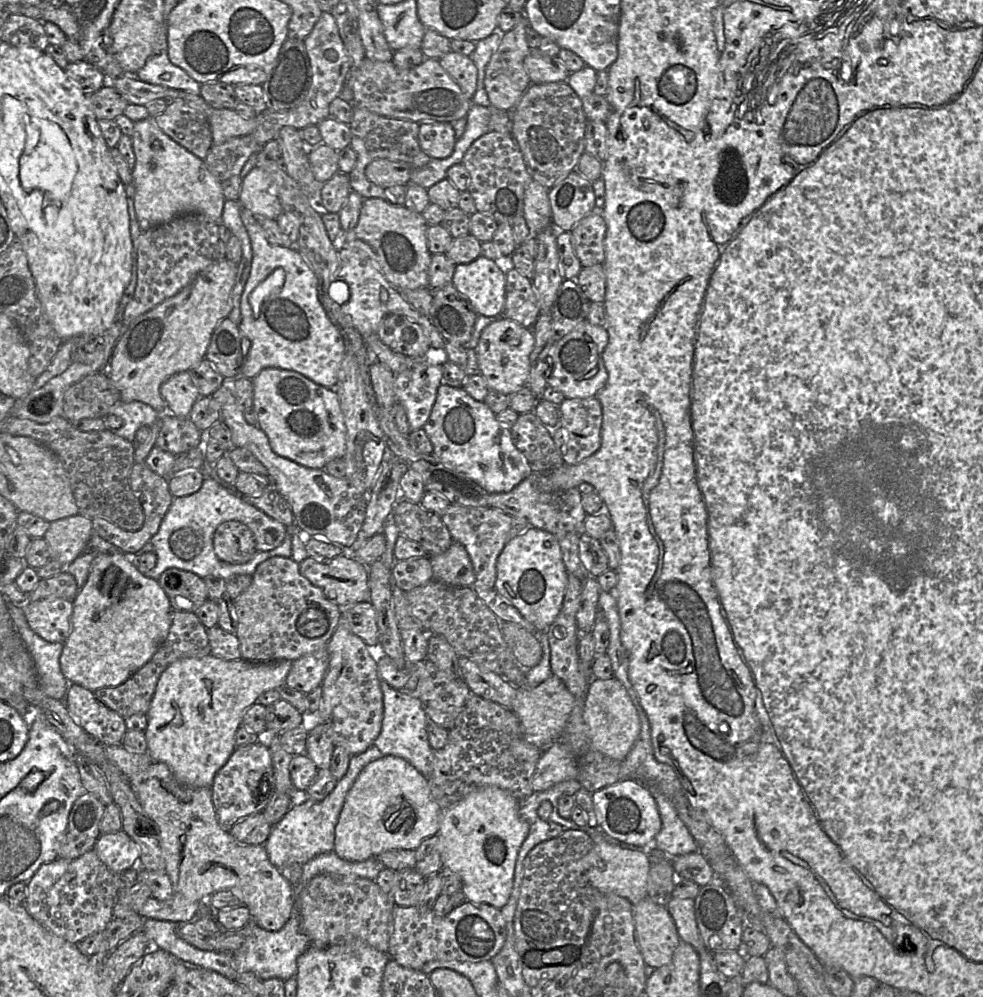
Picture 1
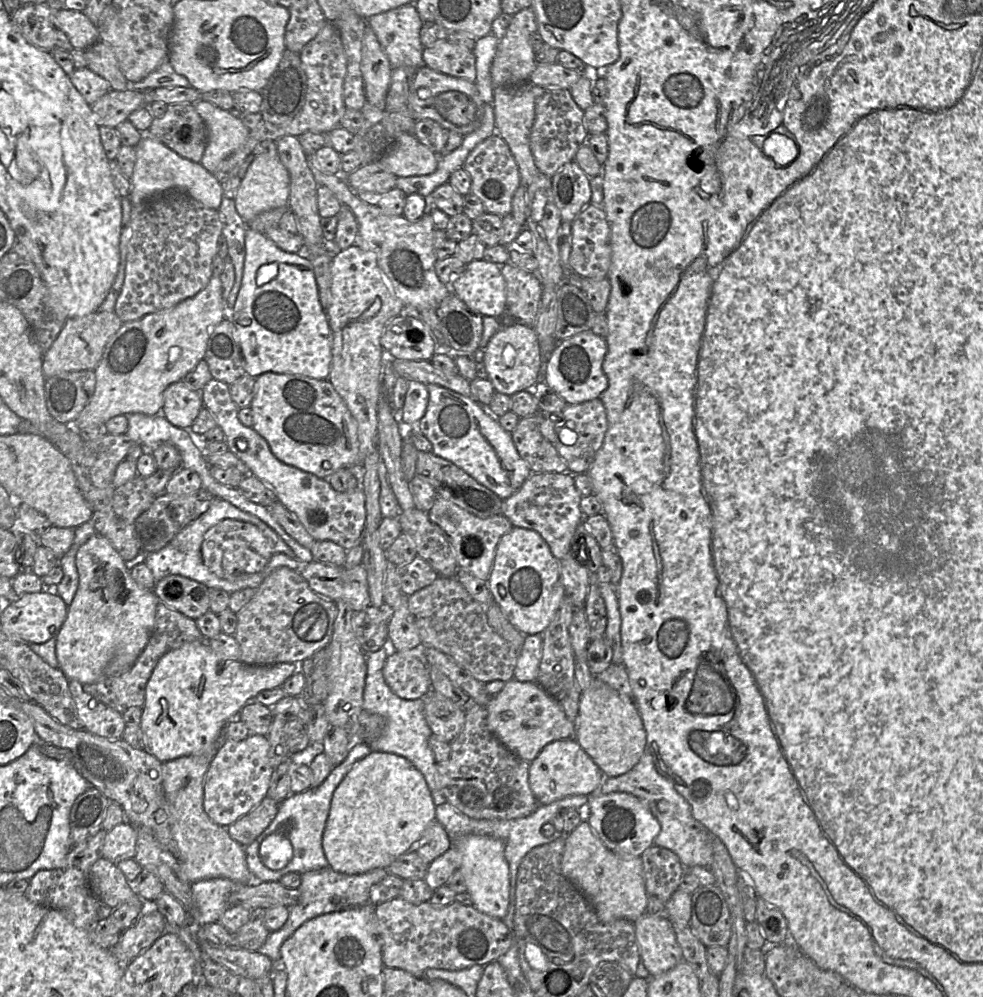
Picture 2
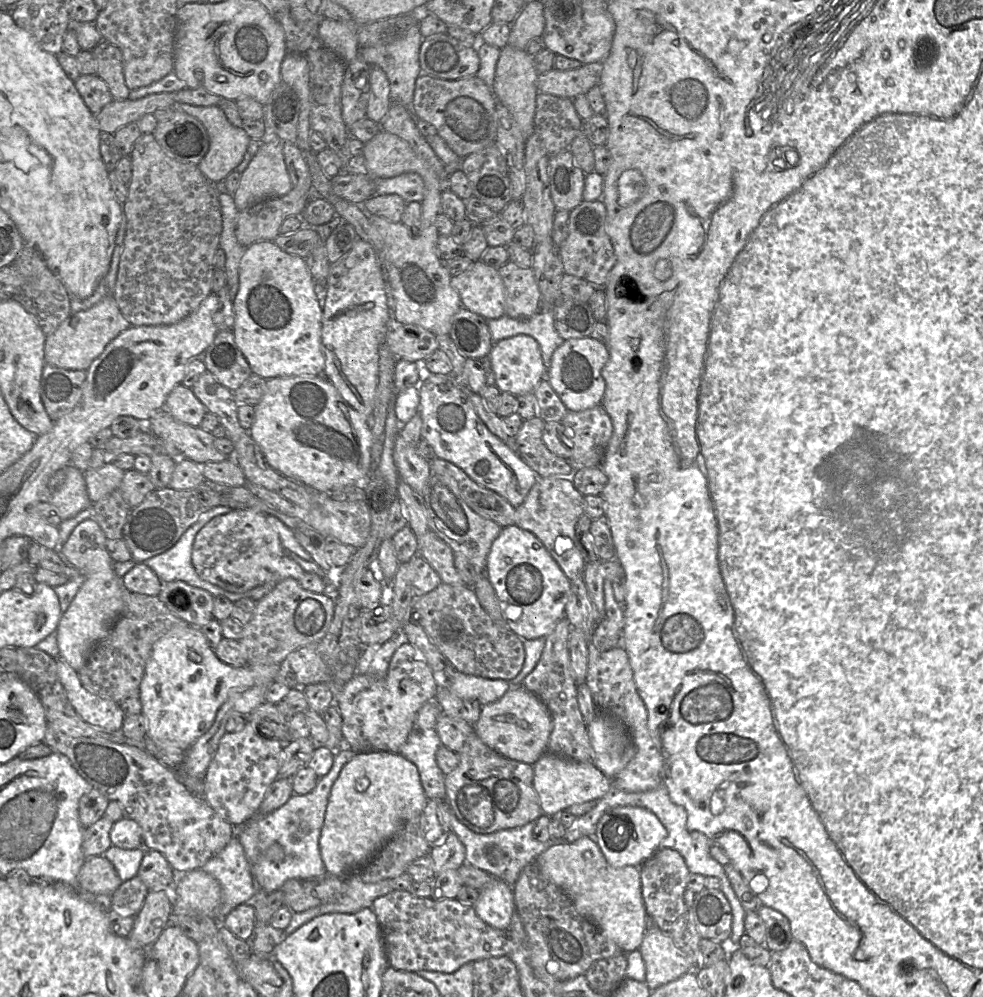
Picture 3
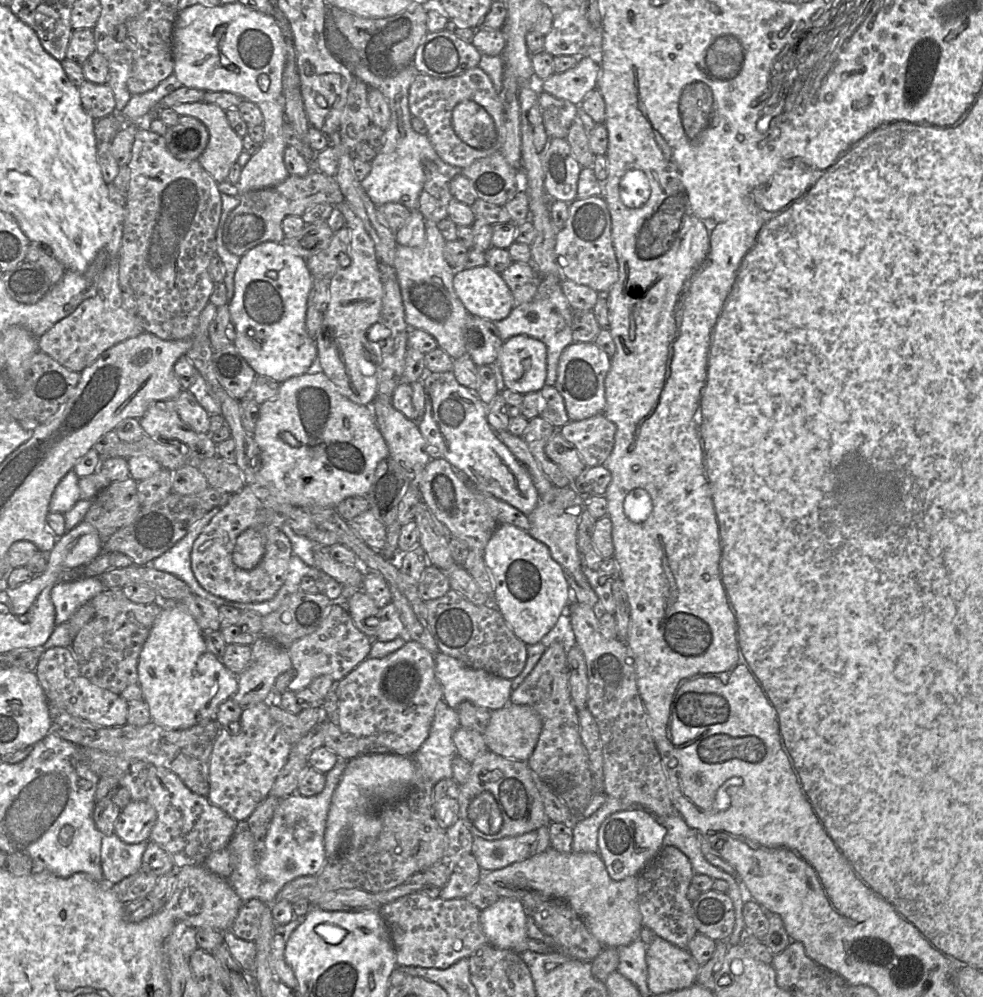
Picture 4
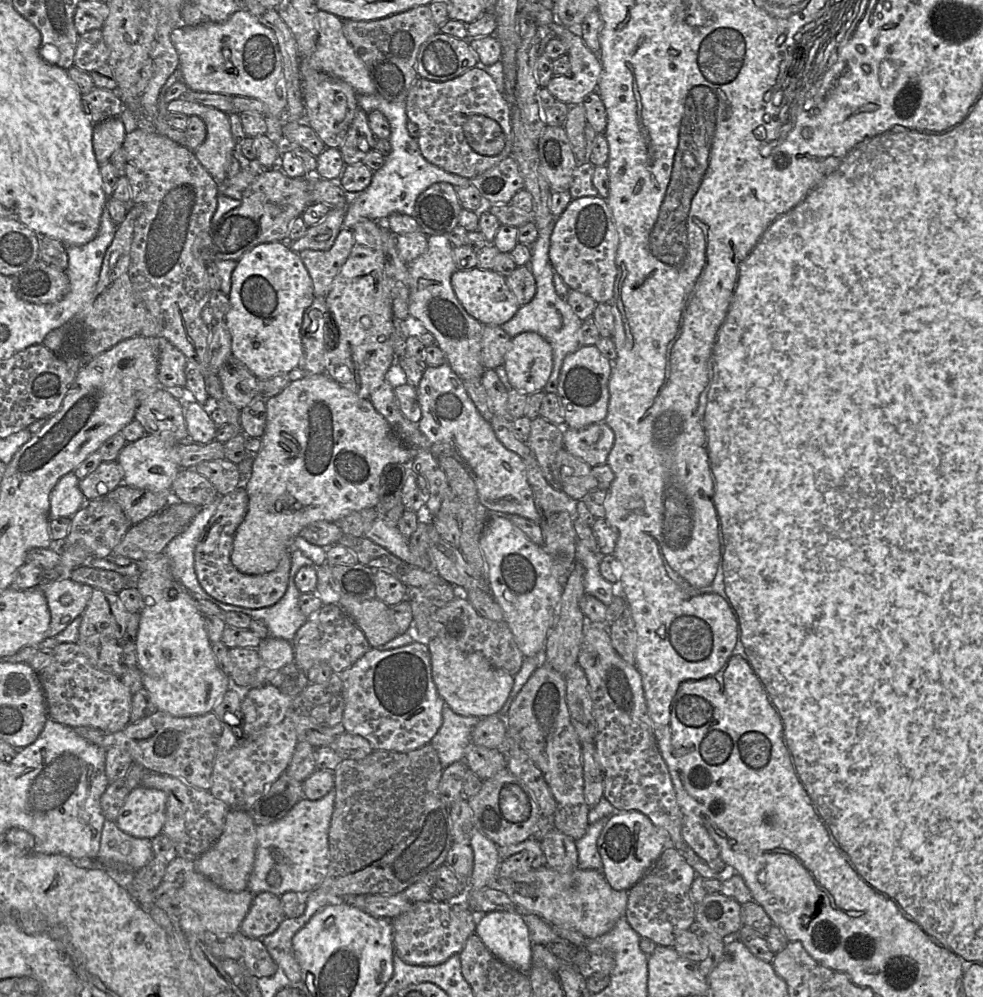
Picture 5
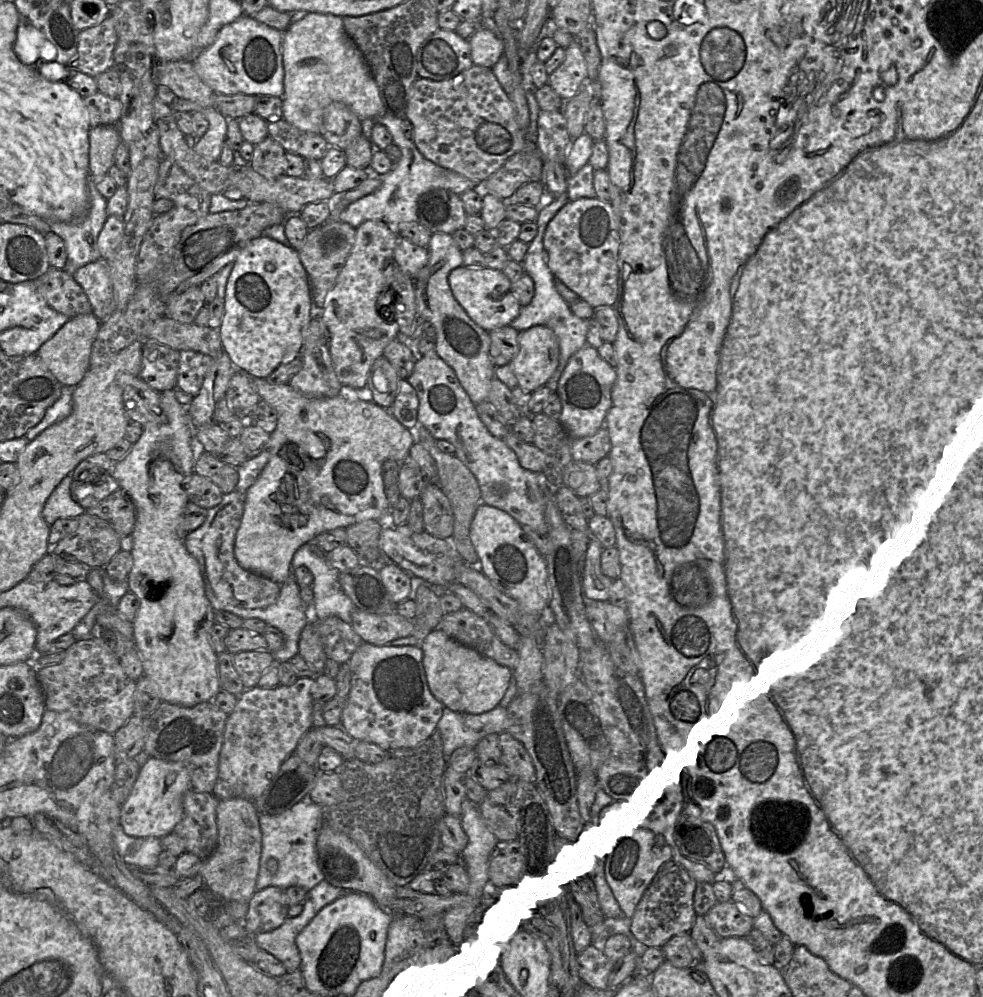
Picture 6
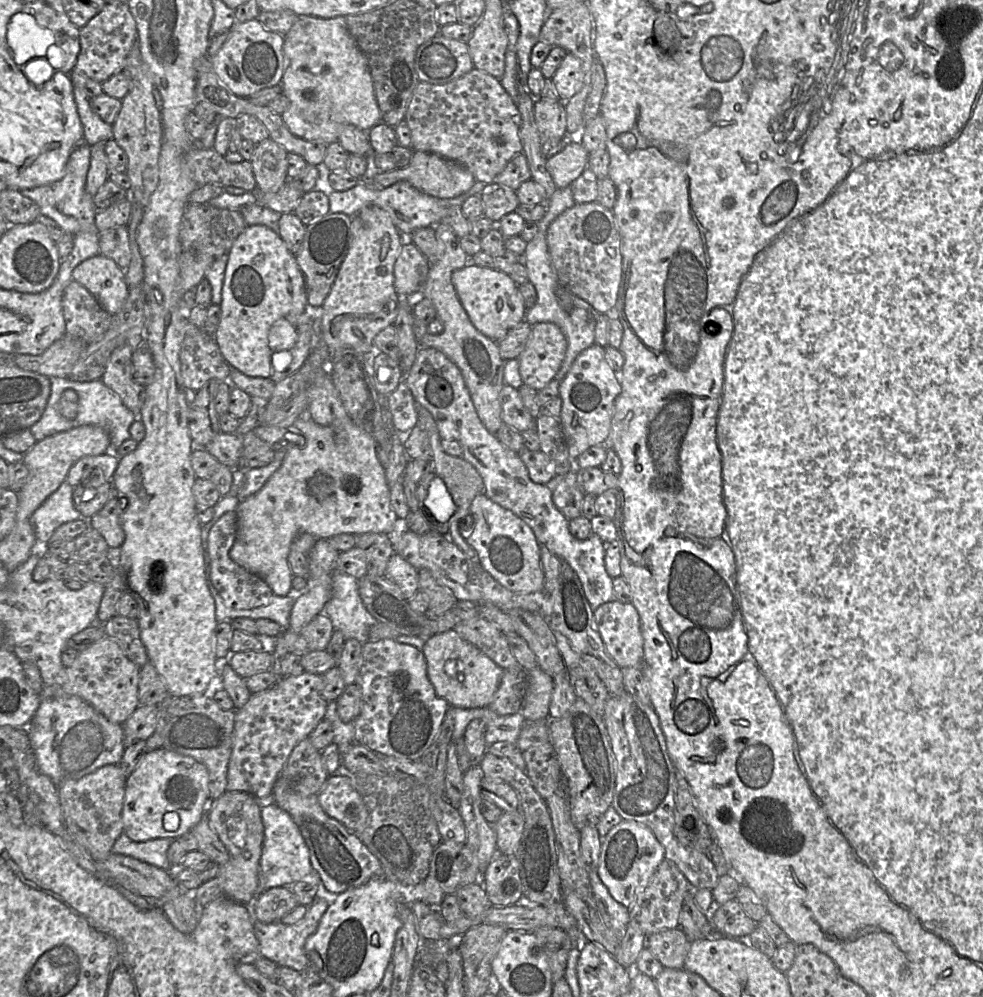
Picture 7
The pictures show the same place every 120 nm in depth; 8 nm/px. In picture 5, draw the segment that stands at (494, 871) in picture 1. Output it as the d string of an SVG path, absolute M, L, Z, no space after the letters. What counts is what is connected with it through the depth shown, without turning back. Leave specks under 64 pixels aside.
M488 912L477 924L475 932L494 956L529 975L533 966L532 942L522 914Z

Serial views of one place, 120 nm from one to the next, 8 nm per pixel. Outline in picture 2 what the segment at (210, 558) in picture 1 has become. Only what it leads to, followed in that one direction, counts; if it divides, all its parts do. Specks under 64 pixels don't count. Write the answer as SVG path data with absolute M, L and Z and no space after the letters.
M214 498L211 502L211 505L209 507L209 509L203 513L201 516L199 516L197 519L195 519L193 522L191 522L190 524L188 524L186 527L184 527L180 532L178 532L176 534L176 536L165 546L163 547L162 549L160 549L159 551L156 551L156 552L153 552L153 553L149 553L146 557L145 557L145 564L148 566L148 568L152 571L152 574L153 574L153 577L155 579L156 582L160 581L161 579L163 579L164 577L168 576L168 575L173 575L173 574L176 574L176 575L181 575L181 576L184 576L184 577L187 577L187 578L190 578L192 580L195 580L197 582L200 582L204 585L206 585L208 588L219 588L219 589L222 589L224 591L226 591L227 593L229 594L232 594L233 592L236 592L236 591L239 591L239 590L242 590L244 589L244 584L237 584L237 583L232 583L231 581L228 581L226 579L221 579L219 578L218 576L216 576L214 573L212 573L206 566L205 564L203 563L203 560L202 560L202 556L201 556L201 544L203 542L203 538L204 538L204 535L205 533L209 530L209 528L211 528L213 525L217 524L218 522L220 522L221 520L223 519L237 519L237 520L241 520L241 521L245 521L245 522L249 522L249 523L252 523L254 524L255 526L257 526L261 531L262 533L264 534L264 536L266 537L270 547L272 548L272 552L273 554L275 553L283 553L285 555L287 555L288 557L300 562L302 565L305 565L305 563L301 562L297 556L295 555L295 553L293 552L293 550L284 542L284 540L271 528L269 527L266 523L264 523L262 520L260 520L259 518L257 518L256 516L250 514L250 513L247 513L247 512L244 512L242 510L240 510L239 508L237 508L236 506L232 505L230 502L228 501L225 501L221 498Z

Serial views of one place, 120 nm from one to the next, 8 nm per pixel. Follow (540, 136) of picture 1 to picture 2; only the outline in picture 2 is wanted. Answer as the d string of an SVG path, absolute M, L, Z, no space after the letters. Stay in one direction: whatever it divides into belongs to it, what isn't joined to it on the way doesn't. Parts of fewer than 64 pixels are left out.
M533 86L533 94L535 119L531 129L530 148L536 167L552 178L564 164L575 160L578 149L589 137L584 125L584 111L573 100L569 89Z

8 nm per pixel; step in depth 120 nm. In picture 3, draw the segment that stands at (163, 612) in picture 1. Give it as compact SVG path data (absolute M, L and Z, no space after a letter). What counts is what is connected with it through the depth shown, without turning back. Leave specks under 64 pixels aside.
M86 519L79 523L60 549L64 563L70 563L85 577L67 611L58 623L57 644L59 657L77 672L85 665L95 645L105 638L121 616L124 602L122 599L122 579L115 573L106 546L106 536L98 523Z

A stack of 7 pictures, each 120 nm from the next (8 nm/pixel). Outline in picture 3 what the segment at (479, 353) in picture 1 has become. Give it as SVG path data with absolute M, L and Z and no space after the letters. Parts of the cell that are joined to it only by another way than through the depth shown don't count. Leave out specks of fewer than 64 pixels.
M519 334L500 340L493 345L489 359L495 375L495 386L501 392L508 392L516 397L534 393L539 383L547 377L540 346L529 335Z

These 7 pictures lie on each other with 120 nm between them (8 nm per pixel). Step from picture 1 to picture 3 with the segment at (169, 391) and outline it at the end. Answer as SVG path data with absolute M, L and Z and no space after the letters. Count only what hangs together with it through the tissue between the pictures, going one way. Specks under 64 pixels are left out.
M182 383L170 392L163 409L177 421L193 427L199 427L207 413L206 407L195 396L192 389Z

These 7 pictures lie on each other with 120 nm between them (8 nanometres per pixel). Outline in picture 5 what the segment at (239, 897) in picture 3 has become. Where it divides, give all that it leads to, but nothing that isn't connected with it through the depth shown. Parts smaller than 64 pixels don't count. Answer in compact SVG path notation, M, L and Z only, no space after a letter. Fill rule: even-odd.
M333 787L319 800L302 797L283 818L274 823L256 825L255 860L246 890L253 895L270 892L281 897L286 892L296 892L304 897L321 884L326 877L330 862L328 833L334 801ZM274 848L282 852L280 862L276 862L271 856L271 850ZM271 870L277 871L281 876L281 884L277 887L267 882L267 876Z

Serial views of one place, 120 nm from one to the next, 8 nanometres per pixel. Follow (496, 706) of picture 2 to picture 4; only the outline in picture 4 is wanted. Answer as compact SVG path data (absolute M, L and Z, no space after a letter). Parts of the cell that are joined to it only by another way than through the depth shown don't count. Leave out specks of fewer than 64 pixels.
M510 702L491 711L483 738L492 752L505 758L528 761L542 726L541 717L532 707Z

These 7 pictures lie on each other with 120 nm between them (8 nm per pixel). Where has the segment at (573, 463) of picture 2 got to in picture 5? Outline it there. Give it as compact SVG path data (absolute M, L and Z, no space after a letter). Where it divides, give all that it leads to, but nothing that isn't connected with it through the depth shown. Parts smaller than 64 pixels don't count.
M600 422L581 429L564 427L563 441L570 454L593 468L607 462L615 434L606 422Z

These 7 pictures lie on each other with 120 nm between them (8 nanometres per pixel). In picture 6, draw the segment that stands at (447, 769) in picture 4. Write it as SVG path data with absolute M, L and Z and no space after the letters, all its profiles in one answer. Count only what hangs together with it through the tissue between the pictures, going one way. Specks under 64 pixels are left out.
M498 706L485 713L470 714L470 713L454 712L453 710L445 707L442 718L440 719L437 725L437 730L439 731L440 736L442 738L443 753L444 753L445 758L447 759L447 764L448 764L449 757L452 755L452 753L456 749L461 748L461 747L475 748L477 743L486 735L493 734L493 733L500 735L501 733L506 732L507 730L507 708Z

